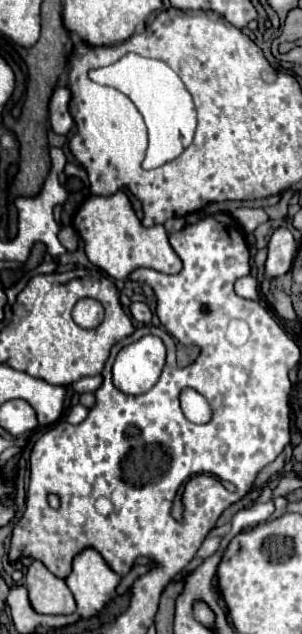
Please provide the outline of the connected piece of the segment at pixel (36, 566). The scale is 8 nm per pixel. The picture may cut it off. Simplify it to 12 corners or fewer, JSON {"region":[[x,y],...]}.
{"region":[[41,562],[25,574],[31,606],[39,614],[73,614],[65,580]]}

